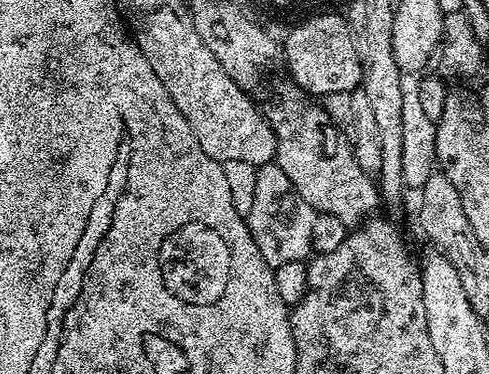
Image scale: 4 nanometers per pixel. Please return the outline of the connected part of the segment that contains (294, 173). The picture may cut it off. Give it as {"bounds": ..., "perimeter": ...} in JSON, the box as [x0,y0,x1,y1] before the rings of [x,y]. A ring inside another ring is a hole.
{"bounds":[266,82,382,229],"perimeter":[[[291,82],[280,84],[276,88],[276,105],[266,112],[268,124],[276,135],[276,158],[274,163],[290,178],[294,190],[306,198],[306,202],[314,211],[330,214],[348,229],[357,227],[365,218],[371,217],[382,204],[382,197],[377,181],[369,173],[364,172],[352,153],[349,137],[344,136],[339,127],[332,123],[331,118],[324,113],[323,107],[308,93]]]}

